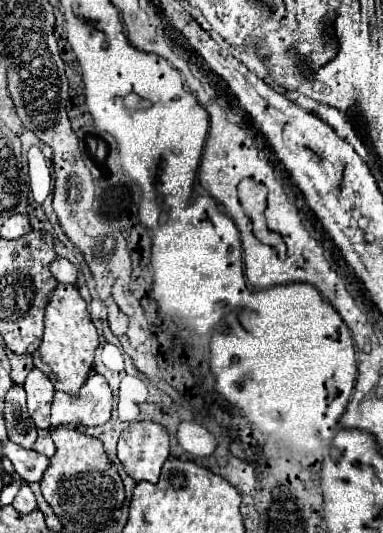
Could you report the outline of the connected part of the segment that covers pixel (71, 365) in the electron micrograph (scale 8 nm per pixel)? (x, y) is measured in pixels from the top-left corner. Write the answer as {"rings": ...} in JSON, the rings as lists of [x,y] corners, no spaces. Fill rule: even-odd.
{"rings":[[[59,283],[45,309],[45,335],[39,349],[33,353],[35,367],[41,369],[51,379],[57,391],[75,395],[85,385],[85,379],[93,369],[93,357],[97,347],[99,335],[89,317],[83,297],[79,295],[77,287],[69,283]]]}

